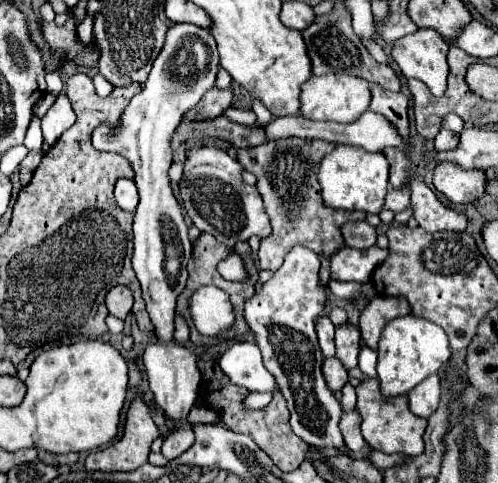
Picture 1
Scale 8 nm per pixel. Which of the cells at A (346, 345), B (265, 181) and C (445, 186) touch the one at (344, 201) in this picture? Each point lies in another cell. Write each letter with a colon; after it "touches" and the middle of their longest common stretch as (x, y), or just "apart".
A: apart
B: touches (320, 189)
C: apart

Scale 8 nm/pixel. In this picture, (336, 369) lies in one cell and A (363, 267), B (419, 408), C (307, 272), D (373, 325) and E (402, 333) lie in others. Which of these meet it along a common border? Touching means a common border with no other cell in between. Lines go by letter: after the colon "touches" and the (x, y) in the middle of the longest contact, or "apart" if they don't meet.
A: apart
B: apart
C: touches (326, 383)
D: apart
E: apart

